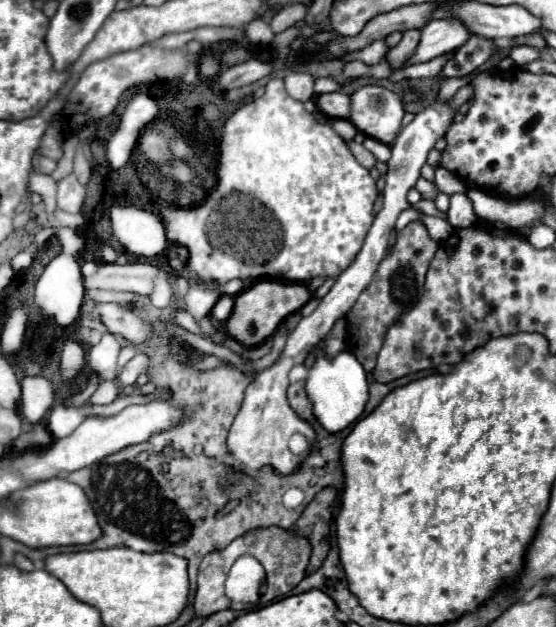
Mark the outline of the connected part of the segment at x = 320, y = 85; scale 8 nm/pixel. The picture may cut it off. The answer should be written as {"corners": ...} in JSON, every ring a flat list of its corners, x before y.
{"corners":[[317,78,313,90,315,90,315,96,319,96,319,94,325,94,325,92,335,92,335,90,339,90,339,86,341,84,337,84,331,78]]}

